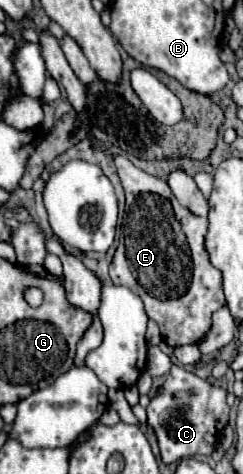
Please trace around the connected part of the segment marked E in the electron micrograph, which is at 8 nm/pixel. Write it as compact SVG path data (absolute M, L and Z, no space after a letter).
M113 155L113 161L115 161L117 175L121 179L121 185L123 185L125 197L127 197L127 219L123 225L125 229L121 229L119 247L109 265L111 281L115 285L123 285L123 287L135 291L135 295L141 297L141 301L145 303L147 317L159 325L161 337L169 347L199 343L211 327L211 315L219 307L225 305L221 271L209 263L209 257L205 251L207 219L197 217L189 209L181 207L179 201L173 197L167 181L157 179L157 177L137 169L123 155Z

